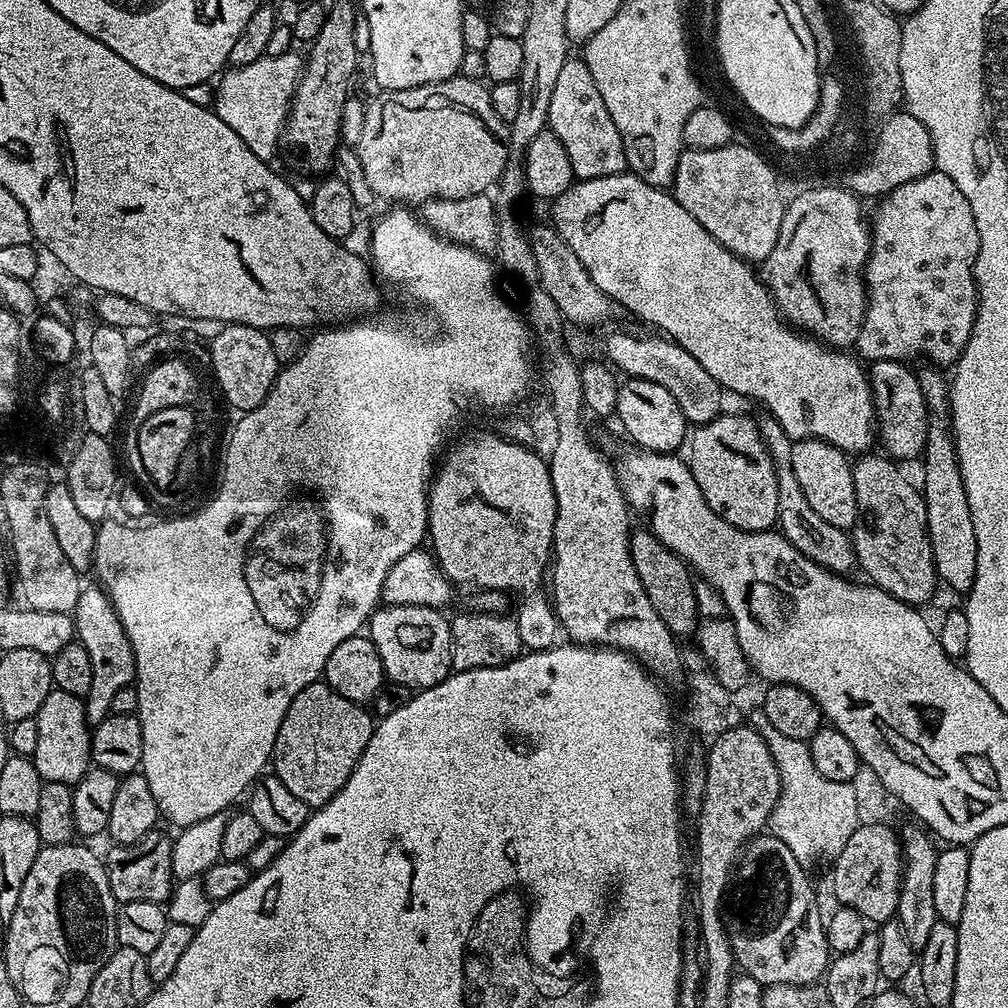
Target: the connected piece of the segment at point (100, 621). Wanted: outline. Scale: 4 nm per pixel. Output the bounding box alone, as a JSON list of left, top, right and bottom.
[74,586,136,725]

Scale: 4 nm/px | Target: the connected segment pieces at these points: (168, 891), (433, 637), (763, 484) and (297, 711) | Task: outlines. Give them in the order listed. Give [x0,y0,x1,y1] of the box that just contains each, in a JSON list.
[[106,830,172,905],[366,606,452,690],[686,414,778,532],[271,682,374,809]]

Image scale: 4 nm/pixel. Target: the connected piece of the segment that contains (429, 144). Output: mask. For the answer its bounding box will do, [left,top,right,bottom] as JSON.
[360,74,510,206]

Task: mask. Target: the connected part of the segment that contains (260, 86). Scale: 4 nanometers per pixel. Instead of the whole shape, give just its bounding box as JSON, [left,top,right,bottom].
[214,50,302,161]

